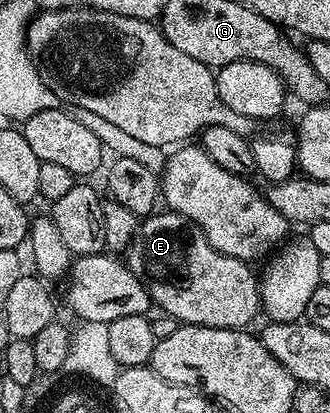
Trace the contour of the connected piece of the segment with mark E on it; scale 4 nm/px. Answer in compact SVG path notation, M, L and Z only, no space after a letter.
M159 210L154 214L146 217L140 223L137 234L131 239L131 245L127 247L125 253L125 263L127 269L132 272L145 286L145 290L151 295L151 303L160 313L173 317L179 324L196 324L197 326L213 326L214 328L242 328L248 327L247 323L254 318L255 315L259 316L261 312L260 297L259 297L259 283L256 273L251 273L252 265L245 260L238 260L229 254L221 254L221 250L217 250L214 246L207 241L203 231L200 228L186 220L181 214L172 212L170 210Z

